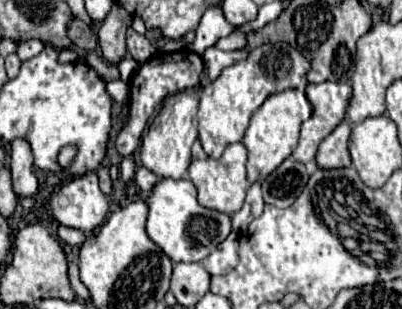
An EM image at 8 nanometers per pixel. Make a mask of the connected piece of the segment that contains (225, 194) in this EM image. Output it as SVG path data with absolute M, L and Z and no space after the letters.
M243 143L229 145L219 159L211 159L211 157L193 159L189 165L189 179L199 191L199 203L215 211L225 211L227 215L239 211L245 201L245 191L249 187L245 165L247 165L247 149Z

